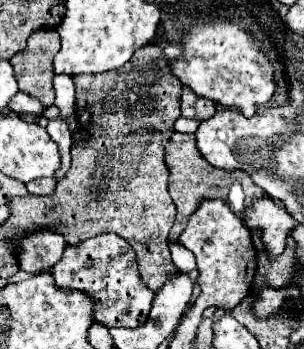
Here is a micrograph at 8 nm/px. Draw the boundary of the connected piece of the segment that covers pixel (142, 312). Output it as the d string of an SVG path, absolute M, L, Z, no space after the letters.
M102 233L82 241L80 245L66 245L62 259L52 269L54 281L60 287L88 291L96 299L98 323L110 327L140 327L152 309L156 291L142 281L136 253L126 239L116 233Z

